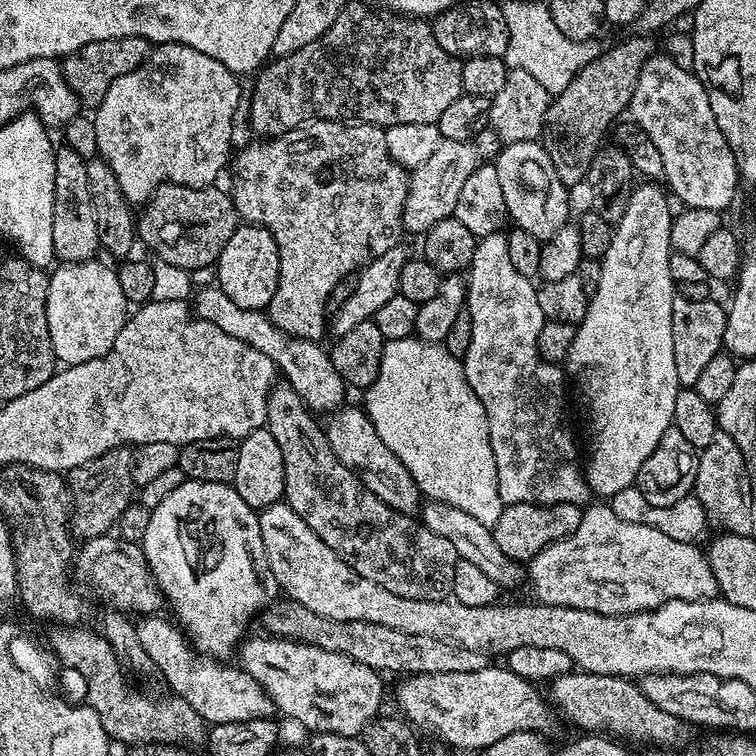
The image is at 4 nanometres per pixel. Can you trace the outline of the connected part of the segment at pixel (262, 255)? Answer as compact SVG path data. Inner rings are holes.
M241 223L234 234L230 234L226 250L222 250L216 260L215 272L215 283L224 291L226 298L234 302L234 306L255 312L267 309L270 298L274 298L274 290L278 290L278 242L274 242L274 234L261 224Z

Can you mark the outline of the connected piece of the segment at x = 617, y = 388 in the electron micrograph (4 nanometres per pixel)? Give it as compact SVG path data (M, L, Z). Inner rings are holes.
M640 183L633 187L632 197L626 206L626 214L622 214L620 221L613 227L612 237L610 238L610 250L606 250L604 259L600 261L602 279L599 281L598 290L589 299L586 318L582 318L582 322L576 325L574 342L570 346L570 354L566 361L567 375L571 379L572 376L576 379L576 384L580 387L580 396L584 399L585 406L588 407L588 457L583 457L582 460L584 481L587 482L589 489L595 495L596 492L600 495L597 496L600 498L610 498L614 494L618 494L618 490L626 490L635 485L638 478L638 470L642 470L642 462L646 462L646 458L650 458L650 454L654 454L654 446L658 446L658 441L662 439L662 434L666 434L666 430L672 427L674 398L678 398L681 389L678 382L678 374L674 371L674 330L672 329L672 307L674 306L674 298L678 294L677 285L673 284L672 275L670 274L670 256L673 253L672 221L674 219L674 208L668 205L669 197L666 195L663 187L660 189L656 185L659 183Z

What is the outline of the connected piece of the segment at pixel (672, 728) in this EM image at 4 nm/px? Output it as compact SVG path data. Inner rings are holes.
M573 670L551 681L550 688L554 708L556 703L557 710L564 712L565 718L570 723L577 724L580 730L587 730L592 734L603 730L625 741L641 740L644 744L659 748L677 749L691 741L688 739L691 738L693 729L688 721L679 720L674 714L666 714L666 710L658 710L658 706L650 702L635 679Z

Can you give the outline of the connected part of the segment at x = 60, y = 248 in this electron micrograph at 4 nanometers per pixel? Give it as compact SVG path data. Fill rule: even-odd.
M66 146L56 148L54 154L54 254L56 260L66 264L77 264L91 260L101 251L98 242L98 221L94 219L94 202L90 198L90 178L86 174L86 162L82 154Z

